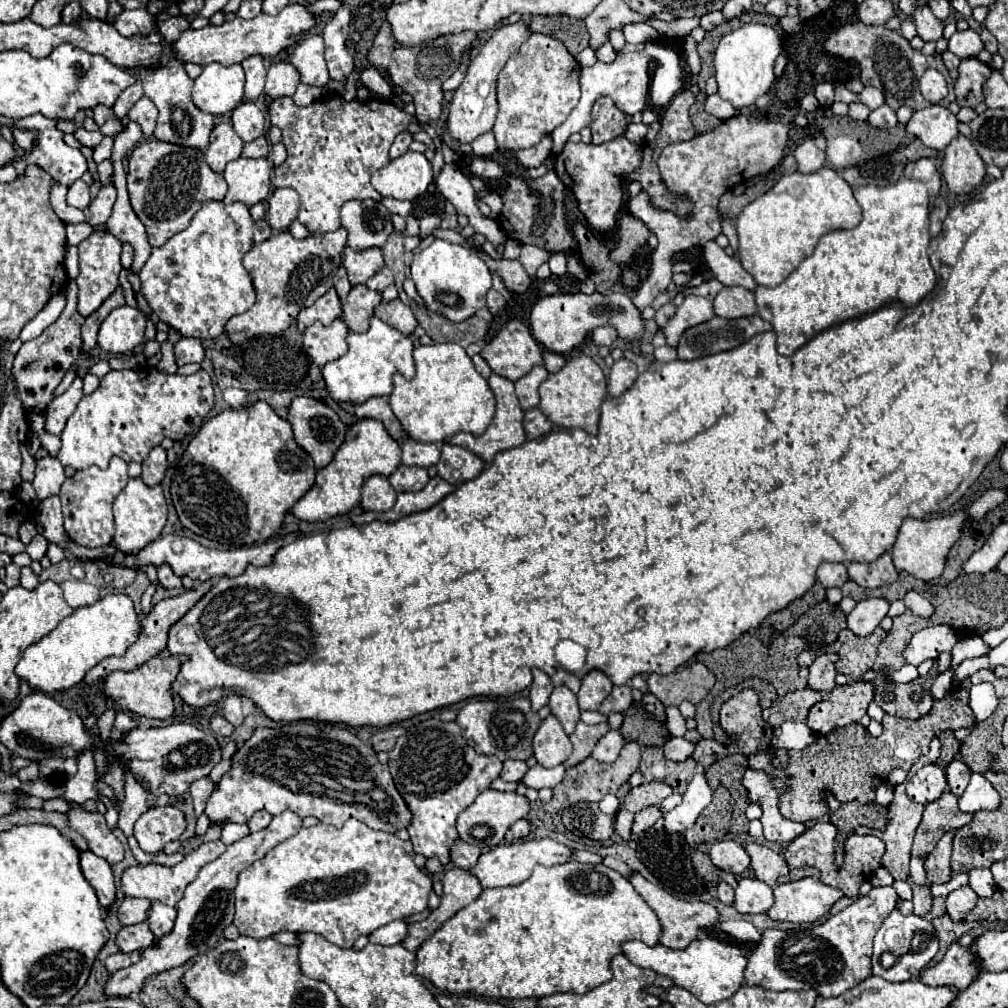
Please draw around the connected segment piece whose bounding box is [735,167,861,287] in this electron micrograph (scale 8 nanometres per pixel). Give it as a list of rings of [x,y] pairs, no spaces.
[[[821,167],[821,171],[805,175],[805,173],[791,173],[785,175],[777,181],[773,189],[751,201],[741,215],[737,217],[737,233],[739,233],[739,255],[741,255],[741,265],[753,275],[753,279],[759,285],[765,287],[777,287],[783,283],[795,269],[797,265],[809,257],[821,239],[821,235],[835,231],[835,229],[853,229],[861,223],[861,207],[853,197],[851,185],[835,171],[829,167]]]

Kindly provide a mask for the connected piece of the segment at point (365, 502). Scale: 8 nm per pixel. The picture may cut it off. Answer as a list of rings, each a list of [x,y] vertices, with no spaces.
[[[373,475],[363,485],[361,507],[365,511],[389,511],[395,503],[395,489],[383,475]]]

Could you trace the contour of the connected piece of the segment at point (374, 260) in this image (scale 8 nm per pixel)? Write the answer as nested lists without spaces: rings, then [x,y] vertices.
[[[345,247],[345,259],[343,267],[347,269],[351,285],[365,283],[369,277],[373,277],[383,267],[383,253],[381,249],[367,249],[363,253],[353,251],[351,247]]]

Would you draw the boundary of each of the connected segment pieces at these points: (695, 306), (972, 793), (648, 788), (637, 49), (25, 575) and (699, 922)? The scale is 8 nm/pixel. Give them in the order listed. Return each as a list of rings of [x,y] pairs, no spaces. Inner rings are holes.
[[[689,295],[683,299],[683,303],[677,307],[677,313],[675,317],[663,327],[663,333],[667,337],[667,345],[671,347],[677,347],[677,341],[679,337],[693,325],[699,325],[699,323],[705,323],[709,321],[711,317],[715,315],[713,311],[713,303],[705,297],[695,297],[695,295]]]
[[[973,773],[971,781],[965,789],[965,793],[959,797],[959,809],[963,813],[975,813],[979,810],[992,811],[999,806],[991,805],[991,785],[987,783],[987,779],[981,773]]]
[[[643,783],[639,787],[633,787],[623,801],[623,807],[631,813],[637,813],[649,805],[659,805],[665,797],[669,797],[673,793],[673,789],[667,783]]]
[[[627,43],[621,51],[617,51],[617,59],[613,63],[603,63],[597,61],[591,67],[581,69],[581,99],[577,107],[571,111],[571,115],[565,119],[563,125],[559,125],[553,133],[553,153],[561,153],[565,143],[573,133],[579,133],[583,127],[591,125],[591,107],[599,97],[609,97],[615,101],[615,105],[625,113],[625,115],[635,115],[637,111],[645,109],[647,103],[647,93],[649,93],[649,67],[651,67],[651,55],[649,55],[649,45],[631,45]]]
[[[21,567],[21,585],[25,589],[35,589],[39,585],[37,575],[31,571],[31,567]]]
[[[633,871],[629,877],[631,885],[635,887],[635,891],[645,899],[645,903],[655,911],[655,915],[659,917],[659,923],[661,923],[661,939],[659,943],[665,945],[665,947],[671,947],[671,949],[685,949],[693,939],[697,939],[697,933],[699,929],[703,927],[713,927],[719,919],[717,915],[717,909],[709,903],[687,903],[687,901],[681,901],[681,899],[675,899],[673,895],[669,895],[667,891],[663,891],[661,887],[649,883],[641,873]]]

